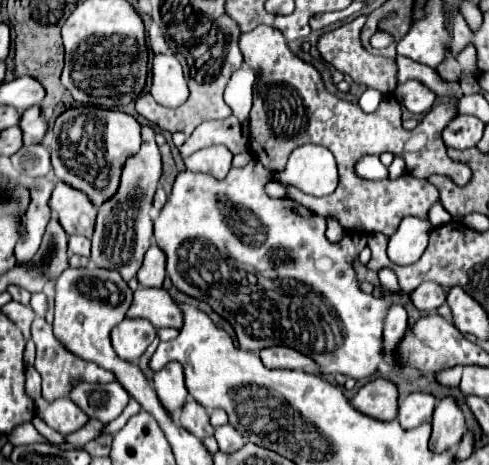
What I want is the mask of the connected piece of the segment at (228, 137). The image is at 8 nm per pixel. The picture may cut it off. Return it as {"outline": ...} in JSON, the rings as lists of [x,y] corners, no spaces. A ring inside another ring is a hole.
{"outline":[[[229,116],[223,120],[211,120],[211,122],[199,124],[199,128],[195,128],[195,132],[179,148],[179,152],[183,158],[187,158],[193,152],[213,144],[223,144],[233,154],[239,154],[249,148],[247,138],[241,134],[241,122],[235,116]]]}

